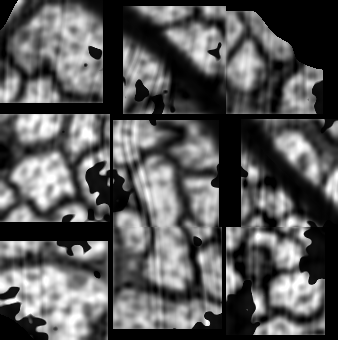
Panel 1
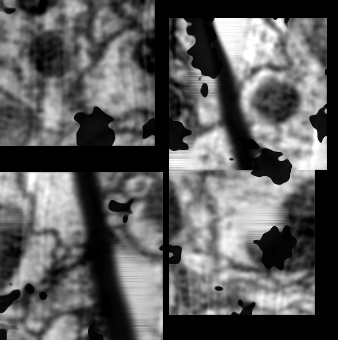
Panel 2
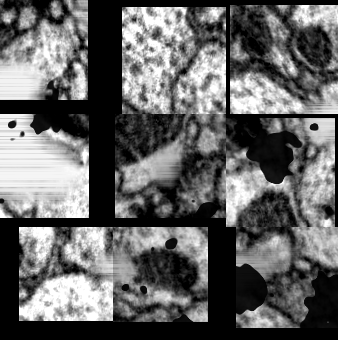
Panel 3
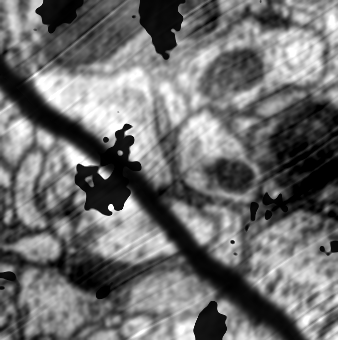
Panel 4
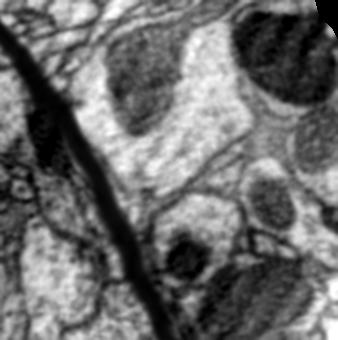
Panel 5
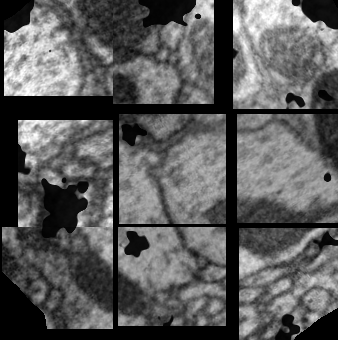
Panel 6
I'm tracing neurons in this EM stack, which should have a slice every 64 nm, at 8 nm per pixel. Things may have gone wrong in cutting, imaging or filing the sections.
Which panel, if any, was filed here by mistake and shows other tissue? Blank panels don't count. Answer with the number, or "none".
1

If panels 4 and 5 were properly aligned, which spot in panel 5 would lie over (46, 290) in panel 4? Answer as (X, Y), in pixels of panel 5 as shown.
(10, 96)

